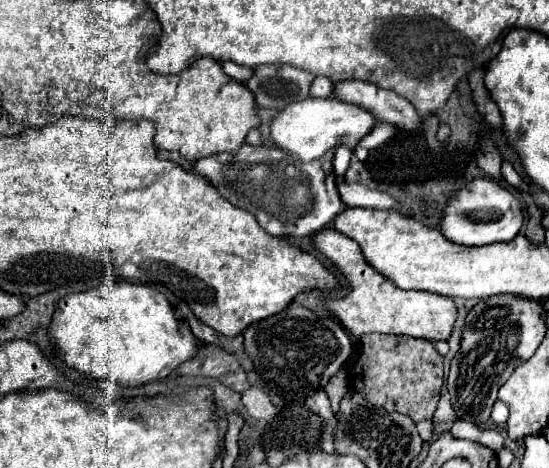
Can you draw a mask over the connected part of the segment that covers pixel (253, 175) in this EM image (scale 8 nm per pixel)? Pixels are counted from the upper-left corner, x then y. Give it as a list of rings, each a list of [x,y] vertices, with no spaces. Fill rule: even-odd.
[[[245,144],[237,154],[217,152],[213,156],[201,158],[195,164],[193,172],[203,174],[229,202],[253,212],[261,228],[265,228],[273,236],[311,236],[323,230],[337,214],[341,214],[347,208],[337,192],[337,182],[335,182],[337,176],[333,172],[333,152],[327,152],[325,156],[313,162],[301,162],[301,160],[293,160],[289,152],[281,152],[281,148],[269,148],[269,146],[255,148],[251,144]]]

